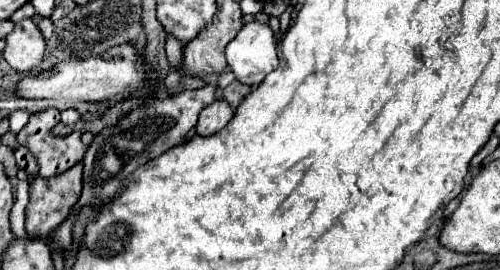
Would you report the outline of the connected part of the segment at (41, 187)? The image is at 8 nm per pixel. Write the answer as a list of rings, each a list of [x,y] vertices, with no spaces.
[[[83,161],[77,163],[75,167],[67,169],[61,175],[55,177],[35,177],[31,181],[31,199],[29,205],[25,209],[25,231],[29,235],[41,235],[47,237],[59,223],[63,223],[63,219],[67,219],[67,215],[71,213],[71,207],[79,201],[83,189]]]

